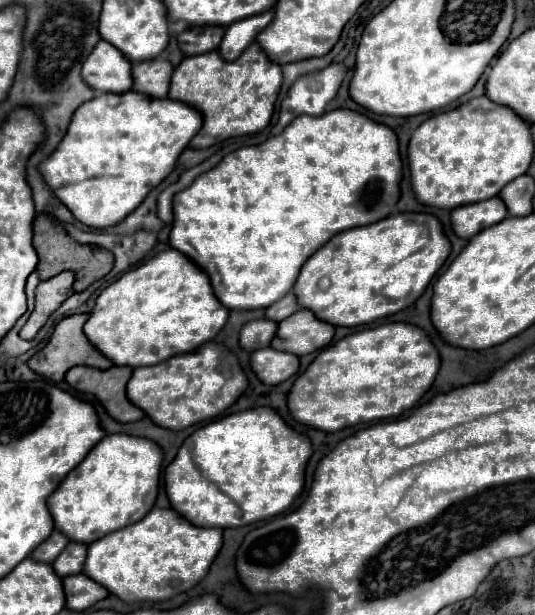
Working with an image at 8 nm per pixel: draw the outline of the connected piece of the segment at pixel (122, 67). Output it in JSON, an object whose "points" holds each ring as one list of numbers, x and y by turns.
{"points":[[100,40,84,62,82,78,102,92,128,92,132,84,130,68,132,62,124,54,114,50,110,42]]}

